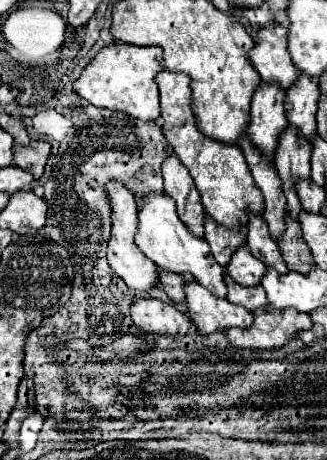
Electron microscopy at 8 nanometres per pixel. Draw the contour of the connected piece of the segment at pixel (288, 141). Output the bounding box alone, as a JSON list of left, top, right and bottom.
[275,128,311,220]

